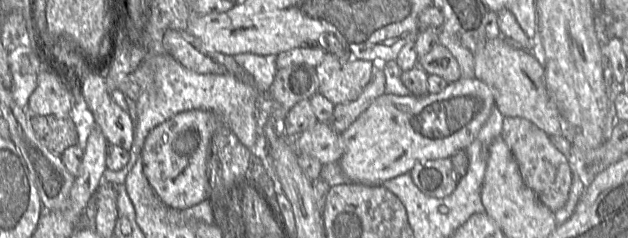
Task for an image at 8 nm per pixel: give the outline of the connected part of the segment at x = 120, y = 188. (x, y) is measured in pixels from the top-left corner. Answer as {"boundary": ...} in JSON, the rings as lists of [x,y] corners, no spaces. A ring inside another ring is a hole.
{"boundary":[[[168,53],[149,54],[139,67],[130,74],[130,78],[141,88],[141,94],[135,101],[137,123],[134,129],[133,144],[129,151],[130,159],[119,171],[106,169],[103,181],[113,185],[116,190],[118,214],[125,213],[125,198],[129,198],[124,182],[126,176],[141,155],[147,135],[152,129],[178,113],[190,110],[207,110],[215,113],[248,149],[253,150],[259,135],[262,135],[260,117],[257,116],[257,91],[247,82],[233,75],[199,74],[181,65]]]}

